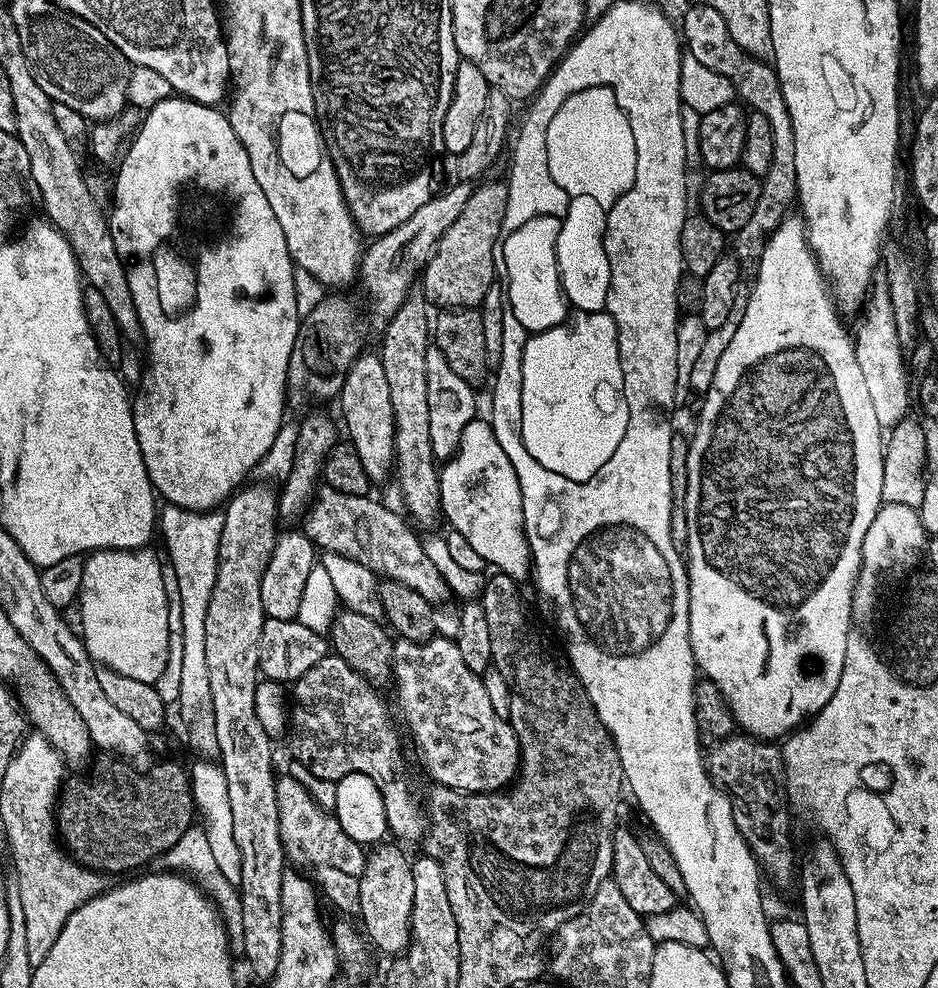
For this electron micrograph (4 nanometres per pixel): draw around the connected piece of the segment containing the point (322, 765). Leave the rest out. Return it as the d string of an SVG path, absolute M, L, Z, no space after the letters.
M329 654L318 662L300 679L295 681L296 700L290 704L290 737L296 756L320 780L335 782L346 774L366 774L374 778L386 806L388 831L397 841L419 841L426 831L426 820L422 815L422 804L416 801L412 788L408 785L408 776L404 773L404 756L400 753L400 740L396 737L396 728L388 717L388 708L380 701L380 696L372 681L358 674L341 656Z

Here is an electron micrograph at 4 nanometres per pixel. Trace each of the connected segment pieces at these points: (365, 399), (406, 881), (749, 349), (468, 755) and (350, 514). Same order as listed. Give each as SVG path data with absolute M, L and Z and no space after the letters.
M372 358L368 368L362 365L360 362L353 364L346 374L338 405L344 415L344 424L348 427L347 439L354 450L358 450L358 458L362 458L369 481L380 486L393 475L396 459L396 423L394 410L390 406L390 382L386 382L386 370L382 370L382 362L378 358Z
M381 842L367 853L358 886L360 911L358 913L362 932L371 947L380 952L403 953L412 933L412 907L414 906L414 874L412 860L404 857L395 843Z
M785 215L784 221L778 225L772 235L764 241L764 249L760 255L756 268L756 281L752 284L752 293L746 296L744 300L744 313L738 322L738 330L734 330L734 338L730 338L730 346L722 350L722 358L718 358L718 366L714 370L714 382L710 382L710 390L703 397L704 405L700 408L700 421L696 424L696 433L691 434L687 441L688 446L688 470L689 480L686 482L686 530L688 531L688 549L686 551L686 567L688 569L688 589L690 590L690 646L696 659L697 669L709 680L718 686L718 690L724 696L729 710L732 712L733 721L740 724L747 735L769 742L779 741L789 734L797 731L805 722L817 716L830 702L834 695L834 690L838 687L838 678L842 678L842 661L846 658L846 638L849 632L854 628L854 617L852 614L852 595L856 579L860 577L860 563L862 562L862 538L866 538L866 530L870 530L870 522L878 514L883 501L882 482L883 482L883 460L886 436L878 424L877 415L874 414L873 401L870 399L869 387L866 386L865 376L863 376L861 367L858 366L858 360L855 357L855 343L850 332L844 329L841 313L838 311L838 305L832 295L832 289L827 280L824 279L824 273L820 270L820 263L816 260L816 255L808 244L808 233L804 226L804 221L799 215Z
M439 634L423 642L397 639L392 646L392 680L400 712L420 747L424 768L439 787L455 788L457 792L498 792L515 781L520 771L520 743L515 727L490 706L481 673L466 666L455 639Z
M327 486L321 487L310 505L310 514L303 517L302 531L304 535L310 537L317 549L324 552L338 552L343 556L354 558L376 575L384 575L389 580L408 586L410 590L417 590L418 594L433 604L443 603L445 601L443 599L449 597L447 583L434 562L427 557L424 543L415 529L401 515L388 510L379 499L371 495L350 495Z

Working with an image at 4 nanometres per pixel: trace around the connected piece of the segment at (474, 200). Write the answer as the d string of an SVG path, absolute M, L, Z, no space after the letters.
M503 179L496 180L493 184L483 184L472 188L466 206L462 206L462 214L458 214L458 218L454 218L454 223L450 225L450 230L442 234L428 265L424 267L422 295L429 305L437 309L476 308L484 303L486 290L490 290L497 279L496 246L506 214L508 186Z

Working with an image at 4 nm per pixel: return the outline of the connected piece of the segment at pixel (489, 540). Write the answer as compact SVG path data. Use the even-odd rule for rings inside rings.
M477 418L471 420L466 426L466 430L462 430L462 438L458 450L448 459L443 461L442 467L439 469L440 473L440 510L443 519L448 520L448 528L451 531L462 534L462 538L466 538L466 542L470 542L477 554L484 559L485 565L491 566L496 572L505 572L509 578L517 582L527 581L530 576L530 569L532 566L532 559L528 554L528 539L524 533L524 515L522 514L522 490L518 486L518 474L514 474L514 466L510 466L510 458L506 458L506 454L502 450L502 446L498 446L498 438L494 434L491 423L487 419Z

